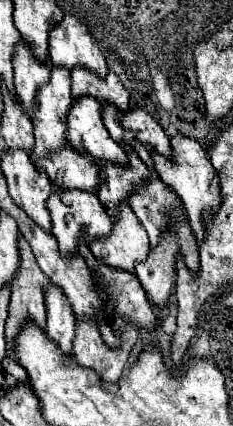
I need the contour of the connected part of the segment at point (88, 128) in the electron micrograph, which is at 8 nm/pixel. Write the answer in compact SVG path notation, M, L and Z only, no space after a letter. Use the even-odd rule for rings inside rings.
M82 97L72 103L68 113L68 127L82 133L82 143L94 161L108 161L124 167L128 163L126 151L112 141L102 123L102 105L94 97Z

